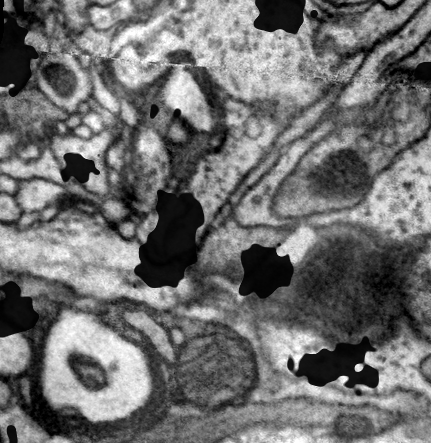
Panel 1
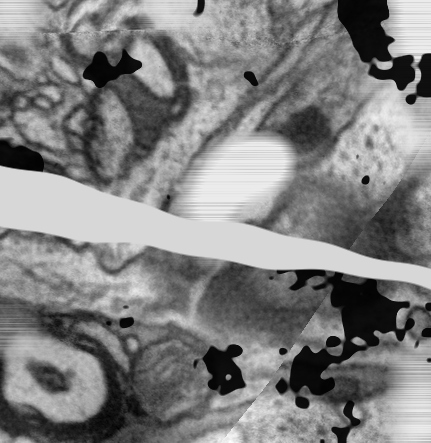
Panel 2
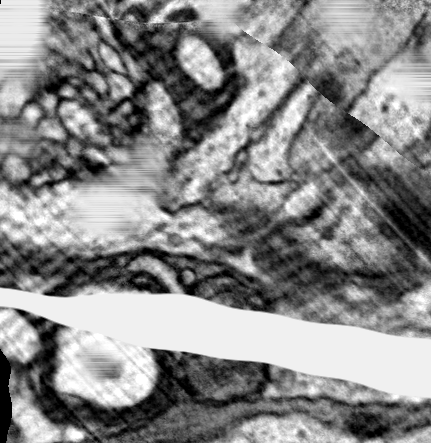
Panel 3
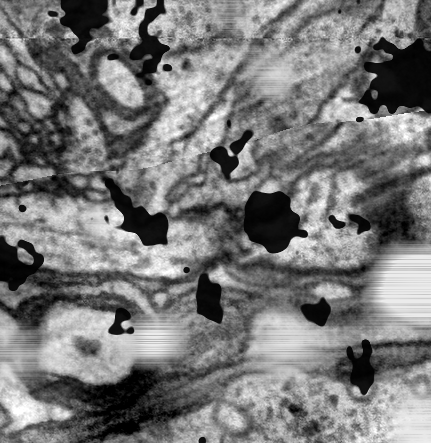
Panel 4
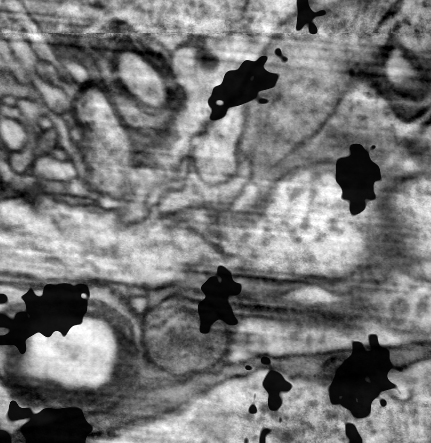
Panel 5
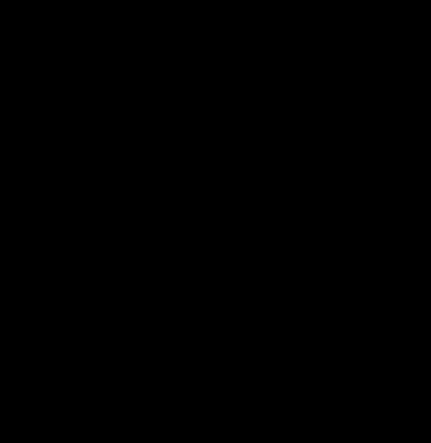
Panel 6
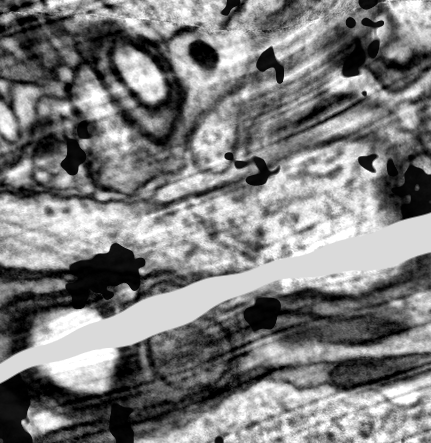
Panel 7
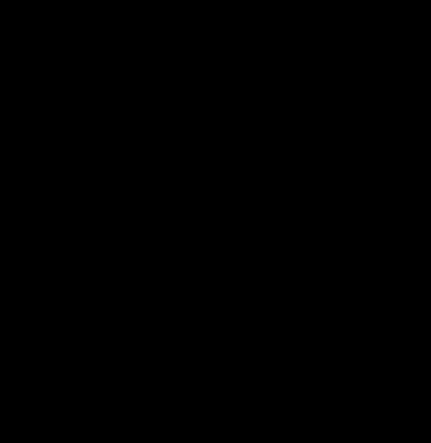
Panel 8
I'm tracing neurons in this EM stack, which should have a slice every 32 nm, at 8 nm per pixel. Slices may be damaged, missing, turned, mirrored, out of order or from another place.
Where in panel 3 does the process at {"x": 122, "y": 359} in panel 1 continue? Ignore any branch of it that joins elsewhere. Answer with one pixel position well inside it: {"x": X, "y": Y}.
{"x": 116, "y": 370}

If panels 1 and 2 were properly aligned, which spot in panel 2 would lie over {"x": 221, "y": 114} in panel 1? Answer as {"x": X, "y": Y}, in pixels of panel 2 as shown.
{"x": 182, "y": 77}

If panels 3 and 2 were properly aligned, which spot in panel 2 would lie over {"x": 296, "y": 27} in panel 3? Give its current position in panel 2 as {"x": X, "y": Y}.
{"x": 279, "y": 72}

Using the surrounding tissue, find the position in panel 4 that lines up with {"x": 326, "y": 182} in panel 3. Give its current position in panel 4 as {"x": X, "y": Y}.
{"x": 292, "y": 176}

